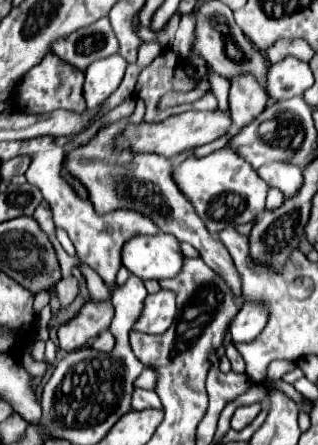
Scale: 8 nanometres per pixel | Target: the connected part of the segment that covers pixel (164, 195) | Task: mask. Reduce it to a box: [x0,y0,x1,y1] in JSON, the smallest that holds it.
[65,98,241,294]

